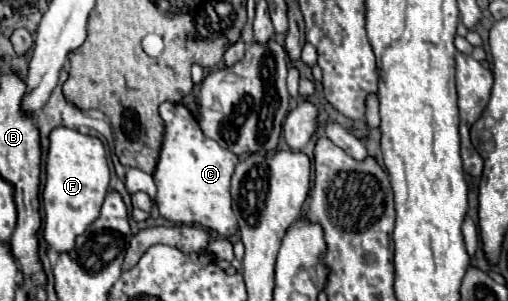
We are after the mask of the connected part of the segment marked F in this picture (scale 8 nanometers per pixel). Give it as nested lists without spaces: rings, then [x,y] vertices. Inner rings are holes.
[[[55,128],[49,134],[47,154],[47,180],[43,190],[45,206],[45,240],[53,252],[69,252],[75,246],[75,238],[99,216],[107,188],[109,166],[105,146],[97,136],[81,134],[71,128]]]

